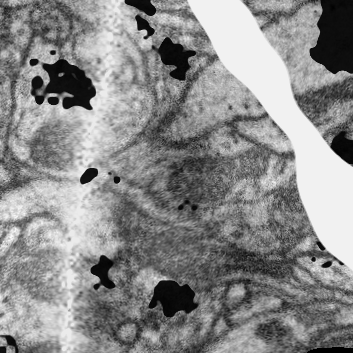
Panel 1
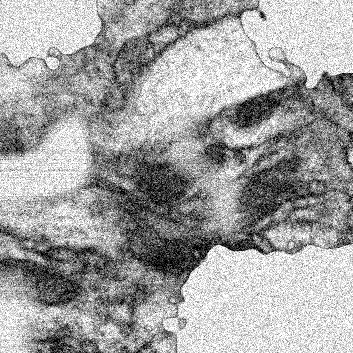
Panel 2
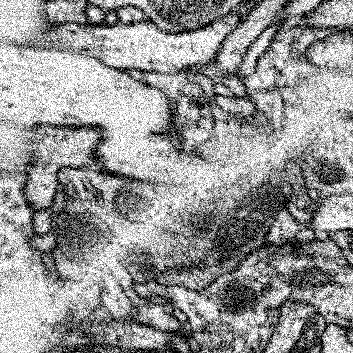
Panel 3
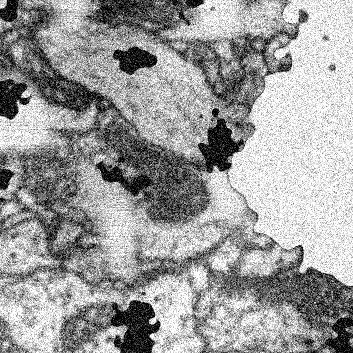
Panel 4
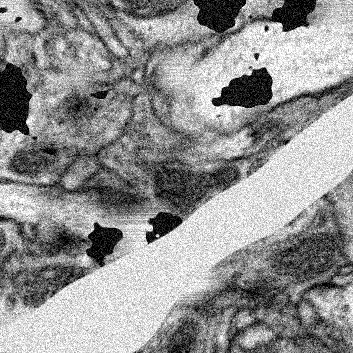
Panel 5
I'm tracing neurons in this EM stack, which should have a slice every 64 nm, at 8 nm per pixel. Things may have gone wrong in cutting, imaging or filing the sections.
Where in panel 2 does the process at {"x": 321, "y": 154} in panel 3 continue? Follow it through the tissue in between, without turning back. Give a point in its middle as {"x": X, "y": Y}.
{"x": 0, "y": 130}

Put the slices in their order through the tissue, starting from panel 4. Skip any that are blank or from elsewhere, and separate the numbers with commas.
4, 2, 1, 5, 3

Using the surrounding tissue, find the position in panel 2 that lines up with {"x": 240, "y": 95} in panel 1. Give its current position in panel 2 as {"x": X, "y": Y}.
{"x": 195, "y": 89}

